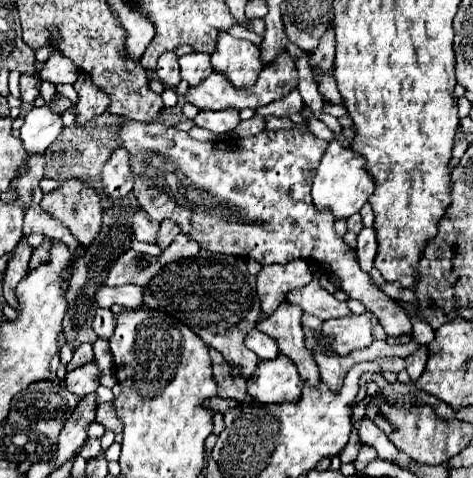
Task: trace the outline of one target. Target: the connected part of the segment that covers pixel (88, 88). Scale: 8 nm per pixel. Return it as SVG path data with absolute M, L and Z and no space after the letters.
M81 73L73 87L79 93L77 125L85 125L87 121L91 121L95 115L101 115L111 105L111 97L107 97L107 93L95 87L95 83L91 81L91 77L87 77L87 73Z

